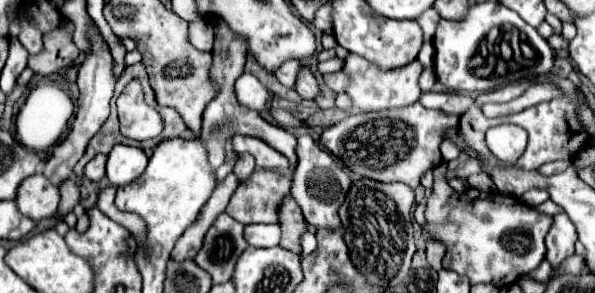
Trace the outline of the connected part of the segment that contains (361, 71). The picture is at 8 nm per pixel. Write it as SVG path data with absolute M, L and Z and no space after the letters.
M350 54L346 58L344 70L350 74L352 82L348 86L348 96L354 100L354 108L362 110L362 112L372 112L372 110L388 110L388 108L402 108L402 106L410 106L414 102L418 102L420 98L420 86L418 86L418 78L422 74L422 64L418 60L414 60L408 66L396 68L396 70L380 70L378 66L366 62L364 58Z

